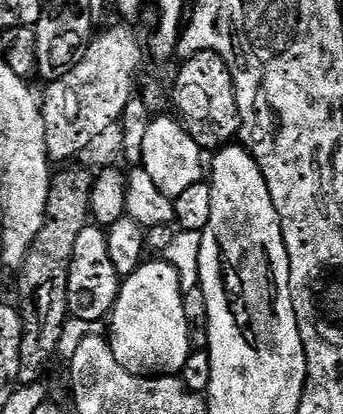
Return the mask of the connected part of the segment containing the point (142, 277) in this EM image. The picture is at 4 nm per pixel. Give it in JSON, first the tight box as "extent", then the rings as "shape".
{"extent":[107,260,191,377],"shape":[[[168,260],[141,263],[136,270],[121,283],[117,292],[117,302],[107,321],[107,340],[119,367],[131,371],[131,375],[140,377],[164,377],[180,374],[187,363],[191,350],[189,348],[189,324],[183,315],[183,292],[177,278],[176,267]]]}

